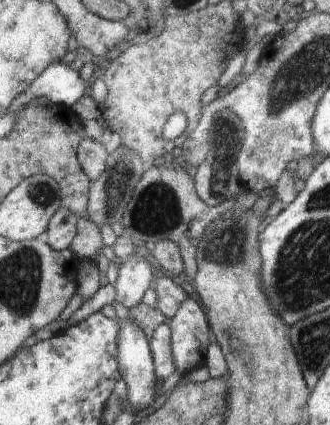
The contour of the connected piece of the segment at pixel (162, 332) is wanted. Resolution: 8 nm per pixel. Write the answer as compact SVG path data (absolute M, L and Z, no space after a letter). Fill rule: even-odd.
M163 323L156 327L153 331L153 337L148 340L148 343L151 355L153 355L155 377L162 384L169 375L175 372L170 325Z

